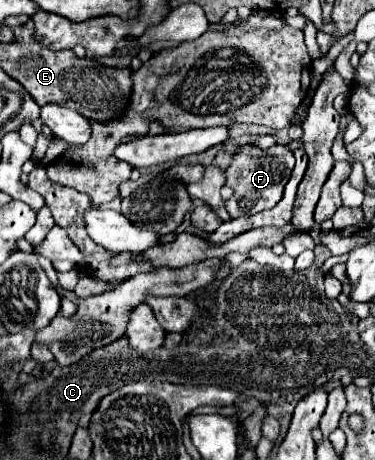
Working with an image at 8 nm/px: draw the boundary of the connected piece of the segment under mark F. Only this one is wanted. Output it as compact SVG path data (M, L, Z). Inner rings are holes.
M253 145L239 147L239 153L233 155L227 167L227 177L229 177L227 183L235 189L233 197L225 201L225 209L229 211L229 215L231 217L255 215L263 209L275 207L283 197L283 189L291 177L293 165L295 165L295 157L289 147L283 145L273 145L269 149L257 149ZM231 177L237 177L237 181L233 181Z

